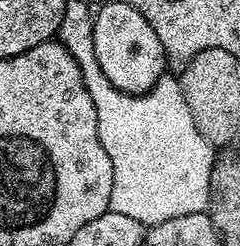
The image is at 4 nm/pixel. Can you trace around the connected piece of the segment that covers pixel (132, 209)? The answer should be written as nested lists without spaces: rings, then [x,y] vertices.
[[[78,25],[78,41],[74,41],[74,37],[66,37],[62,44],[74,45],[74,49],[82,53],[82,62],[78,65],[96,107],[100,141],[108,151],[108,159],[112,159],[114,174],[109,212],[128,215],[128,219],[140,219],[140,223],[145,225],[164,223],[180,215],[207,212],[210,208],[210,176],[214,170],[216,153],[204,135],[200,135],[192,119],[192,111],[182,94],[181,80],[177,76],[164,75],[152,86],[150,92],[131,95],[108,83],[94,54],[94,37],[82,37],[82,25]]]

